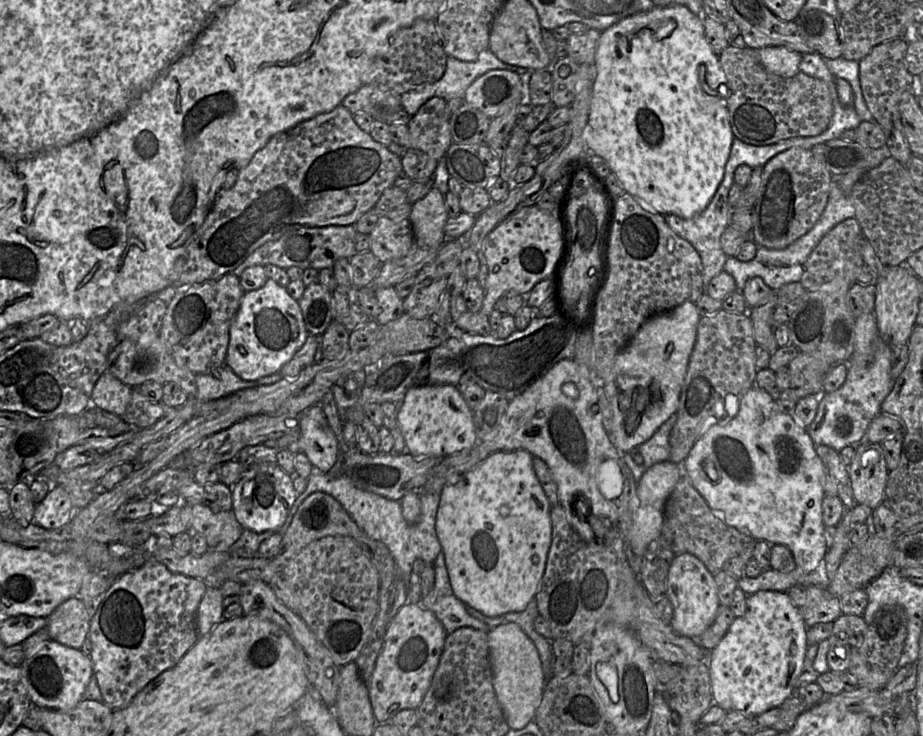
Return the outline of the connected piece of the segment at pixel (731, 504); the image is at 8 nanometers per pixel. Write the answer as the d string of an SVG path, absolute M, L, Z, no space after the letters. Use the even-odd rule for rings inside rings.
M754 385L739 401L727 399L727 414L711 419L706 431L696 441L682 465L693 487L724 523L748 534L756 541L787 546L795 559L796 568L805 574L813 572L827 552L827 527L822 519L824 467L815 444L794 416L784 412L765 390Z

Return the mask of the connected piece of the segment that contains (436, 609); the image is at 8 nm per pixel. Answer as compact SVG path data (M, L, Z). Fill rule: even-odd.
M442 551L436 557L433 567L435 569L434 588L430 594L421 598L419 604L436 616L447 635L461 627L471 627L488 633L491 630L490 627L471 616L466 611L465 604L454 594Z

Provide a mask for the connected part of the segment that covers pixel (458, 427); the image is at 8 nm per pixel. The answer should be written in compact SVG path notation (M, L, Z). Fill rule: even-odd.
M450 384L410 388L398 410L397 422L402 431L406 451L414 457L444 458L469 450L478 442L473 411L457 386Z

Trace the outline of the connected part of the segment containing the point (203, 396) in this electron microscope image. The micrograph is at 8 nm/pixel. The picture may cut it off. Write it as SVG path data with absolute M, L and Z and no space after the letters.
M224 364L212 374L195 375L197 390L194 398L201 401L216 400L244 389L272 385L282 378L284 377L279 373L275 373L258 380L247 381L237 376L228 365Z

